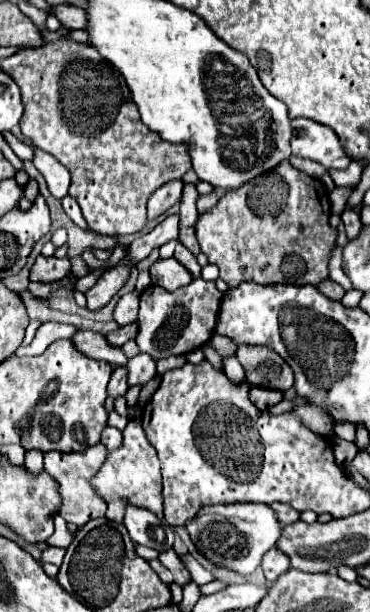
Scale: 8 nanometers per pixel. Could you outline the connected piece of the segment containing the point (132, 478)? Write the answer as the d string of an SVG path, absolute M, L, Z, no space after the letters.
M129 421L123 431L123 443L119 449L111 451L103 467L99 469L97 477L93 477L93 489L97 489L97 495L107 501L107 513L105 517L109 521L123 523L125 505L141 507L153 511L157 517L163 517L163 497L161 497L161 469L157 451L151 447L151 443L145 437L145 431L141 427L141 421Z

